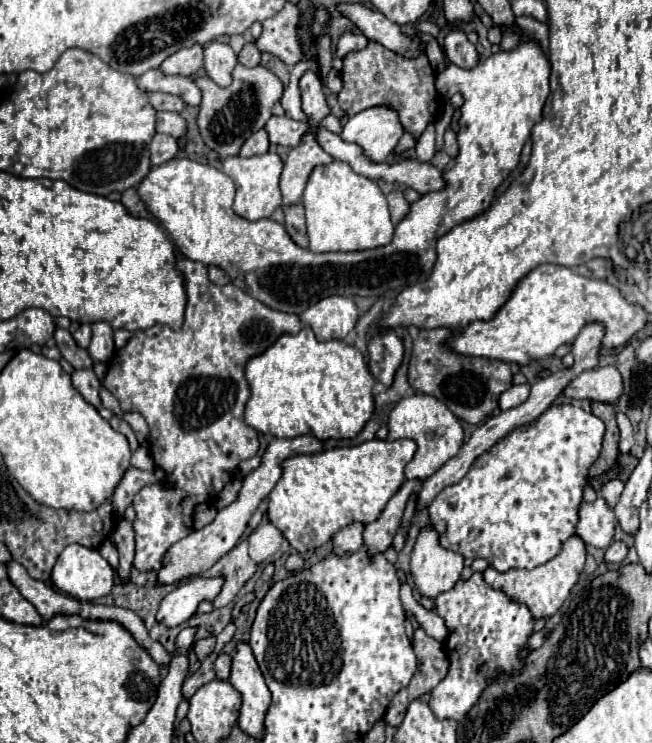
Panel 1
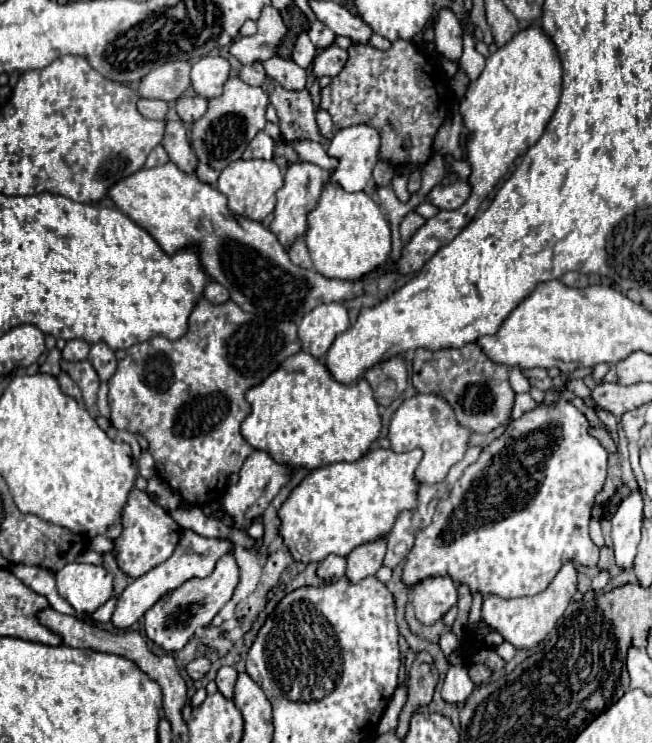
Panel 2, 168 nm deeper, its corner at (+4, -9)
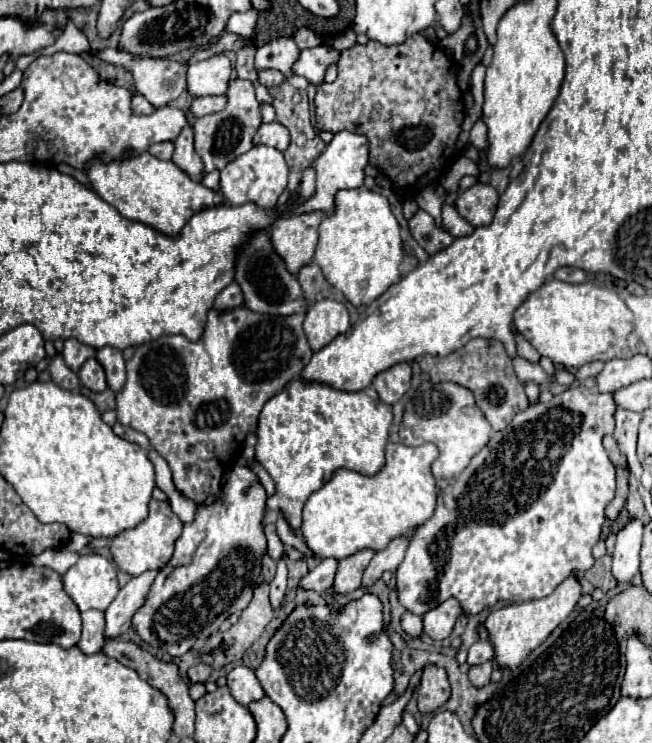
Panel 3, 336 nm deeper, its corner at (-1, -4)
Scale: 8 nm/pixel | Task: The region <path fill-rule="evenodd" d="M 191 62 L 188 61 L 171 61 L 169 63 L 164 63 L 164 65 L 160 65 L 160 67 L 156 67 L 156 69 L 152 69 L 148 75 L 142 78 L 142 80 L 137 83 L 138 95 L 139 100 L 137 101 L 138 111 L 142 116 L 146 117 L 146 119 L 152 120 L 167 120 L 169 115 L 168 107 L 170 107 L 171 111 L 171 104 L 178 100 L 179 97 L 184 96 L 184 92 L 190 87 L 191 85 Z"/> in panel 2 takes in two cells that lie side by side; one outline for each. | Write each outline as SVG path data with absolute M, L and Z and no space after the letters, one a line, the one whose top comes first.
M176 60L152 69L137 83L139 97L173 104L191 85L191 64Z
M140 97L137 101L137 107L140 114L146 117L146 119L160 121L169 118L169 115L166 115L168 113L168 107L170 107L171 111L171 104L161 99L145 99Z

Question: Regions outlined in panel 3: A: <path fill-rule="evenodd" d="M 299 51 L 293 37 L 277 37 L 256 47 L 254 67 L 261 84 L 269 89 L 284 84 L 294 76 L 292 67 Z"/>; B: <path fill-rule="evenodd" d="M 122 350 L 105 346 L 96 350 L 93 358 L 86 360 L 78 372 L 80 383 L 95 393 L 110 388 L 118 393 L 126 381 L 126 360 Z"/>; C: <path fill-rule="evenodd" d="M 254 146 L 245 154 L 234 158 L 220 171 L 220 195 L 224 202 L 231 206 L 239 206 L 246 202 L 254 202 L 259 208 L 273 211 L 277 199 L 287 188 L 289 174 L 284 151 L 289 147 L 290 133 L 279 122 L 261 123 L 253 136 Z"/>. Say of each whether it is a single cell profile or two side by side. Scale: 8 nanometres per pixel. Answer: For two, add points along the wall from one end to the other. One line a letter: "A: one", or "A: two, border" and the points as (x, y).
A: two, border (257, 72), (267, 68), (278, 69), (288, 78)
B: two, border (94, 356), (103, 369), (108, 387)
C: two, border (254, 145), (262, 143), (276, 147), (283, 153)

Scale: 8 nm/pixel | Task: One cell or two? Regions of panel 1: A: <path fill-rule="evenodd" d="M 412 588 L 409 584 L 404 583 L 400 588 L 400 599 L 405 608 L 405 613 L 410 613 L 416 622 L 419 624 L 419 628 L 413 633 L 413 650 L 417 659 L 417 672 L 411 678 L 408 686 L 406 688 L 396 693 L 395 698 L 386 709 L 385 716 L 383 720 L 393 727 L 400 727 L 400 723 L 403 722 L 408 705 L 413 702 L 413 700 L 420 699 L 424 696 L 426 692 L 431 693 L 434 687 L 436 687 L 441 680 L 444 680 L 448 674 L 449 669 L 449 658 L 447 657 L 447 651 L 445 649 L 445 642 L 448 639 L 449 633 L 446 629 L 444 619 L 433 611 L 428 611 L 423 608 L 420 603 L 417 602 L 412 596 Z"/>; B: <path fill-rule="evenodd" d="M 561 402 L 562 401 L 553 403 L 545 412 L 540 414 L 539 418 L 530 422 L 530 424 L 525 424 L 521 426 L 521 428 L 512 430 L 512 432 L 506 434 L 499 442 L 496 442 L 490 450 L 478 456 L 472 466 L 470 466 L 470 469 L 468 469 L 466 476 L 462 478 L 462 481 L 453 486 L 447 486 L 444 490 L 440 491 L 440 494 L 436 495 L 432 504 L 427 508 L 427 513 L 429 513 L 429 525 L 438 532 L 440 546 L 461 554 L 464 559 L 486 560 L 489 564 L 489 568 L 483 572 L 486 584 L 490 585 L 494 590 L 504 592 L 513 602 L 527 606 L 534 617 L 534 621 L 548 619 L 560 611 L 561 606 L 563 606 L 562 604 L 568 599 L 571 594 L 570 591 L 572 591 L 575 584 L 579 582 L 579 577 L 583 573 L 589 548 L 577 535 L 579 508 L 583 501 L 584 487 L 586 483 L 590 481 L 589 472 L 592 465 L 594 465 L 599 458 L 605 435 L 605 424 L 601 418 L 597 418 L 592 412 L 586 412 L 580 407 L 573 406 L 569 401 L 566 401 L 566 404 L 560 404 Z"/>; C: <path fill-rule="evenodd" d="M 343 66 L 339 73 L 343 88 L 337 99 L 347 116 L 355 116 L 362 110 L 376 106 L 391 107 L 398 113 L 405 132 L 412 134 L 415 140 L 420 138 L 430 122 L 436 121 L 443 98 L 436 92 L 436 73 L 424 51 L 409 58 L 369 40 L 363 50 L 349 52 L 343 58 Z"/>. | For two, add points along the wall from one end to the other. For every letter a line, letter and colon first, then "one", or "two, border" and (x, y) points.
A: two, border (419, 628), (421, 627), (431, 637), (444, 644)
B: two, border (576, 535), (562, 545), (558, 555), (532, 569), (515, 568), (502, 572), (489, 567)
C: one

